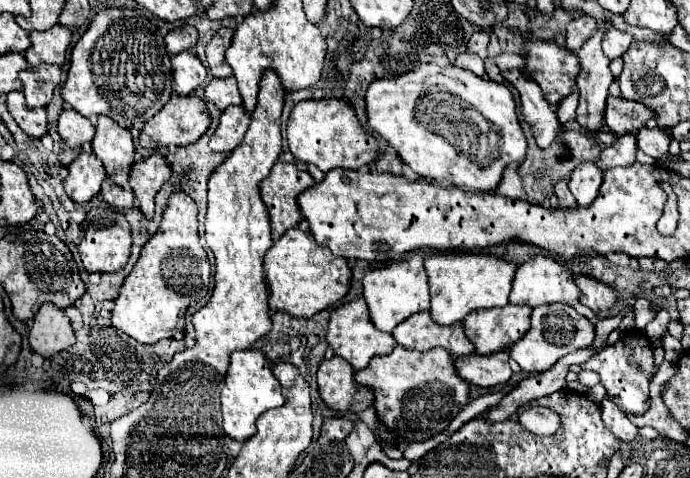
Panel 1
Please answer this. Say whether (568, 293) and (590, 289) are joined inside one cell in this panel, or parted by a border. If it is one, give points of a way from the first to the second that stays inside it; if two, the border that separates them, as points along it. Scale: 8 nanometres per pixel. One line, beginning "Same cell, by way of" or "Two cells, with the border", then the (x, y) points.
Two cells, with the border (574, 276), (575, 284), (579, 287), (580, 290), (580, 303), (589, 307), (593, 312), (601, 316)

